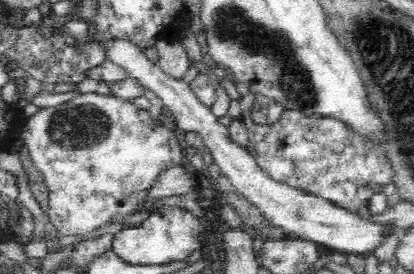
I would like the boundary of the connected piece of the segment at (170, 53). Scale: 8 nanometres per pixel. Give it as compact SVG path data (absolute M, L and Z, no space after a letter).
M164 39L155 45L158 52L158 63L170 77L183 80L191 64L191 59L186 53L186 49L177 40Z

